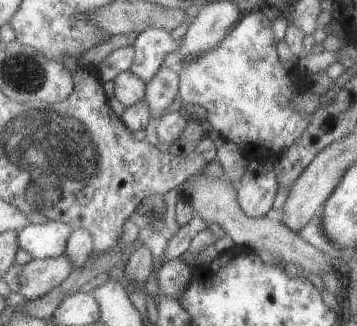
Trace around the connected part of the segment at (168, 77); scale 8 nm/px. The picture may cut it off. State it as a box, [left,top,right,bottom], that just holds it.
[144,65,178,117]

